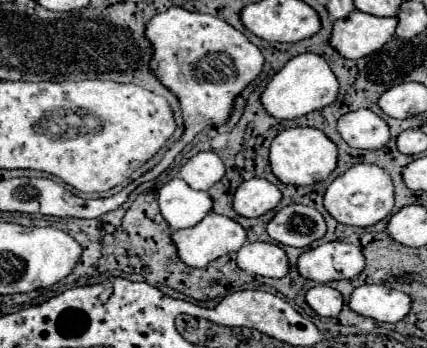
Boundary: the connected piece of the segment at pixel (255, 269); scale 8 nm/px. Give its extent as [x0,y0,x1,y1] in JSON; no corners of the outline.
[238,243,288,277]

